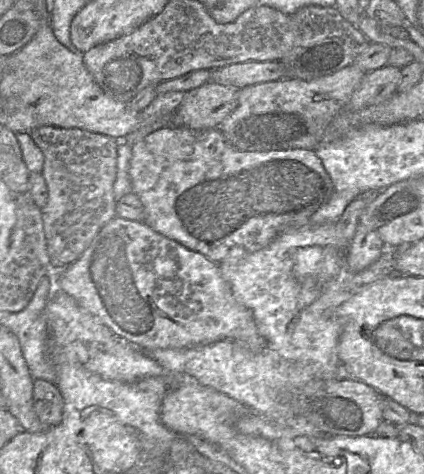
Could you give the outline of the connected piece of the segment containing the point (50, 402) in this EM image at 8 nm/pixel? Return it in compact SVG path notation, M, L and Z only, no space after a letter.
M34 379L33 406L40 421L47 427L54 427L62 422L64 399L54 383Z

